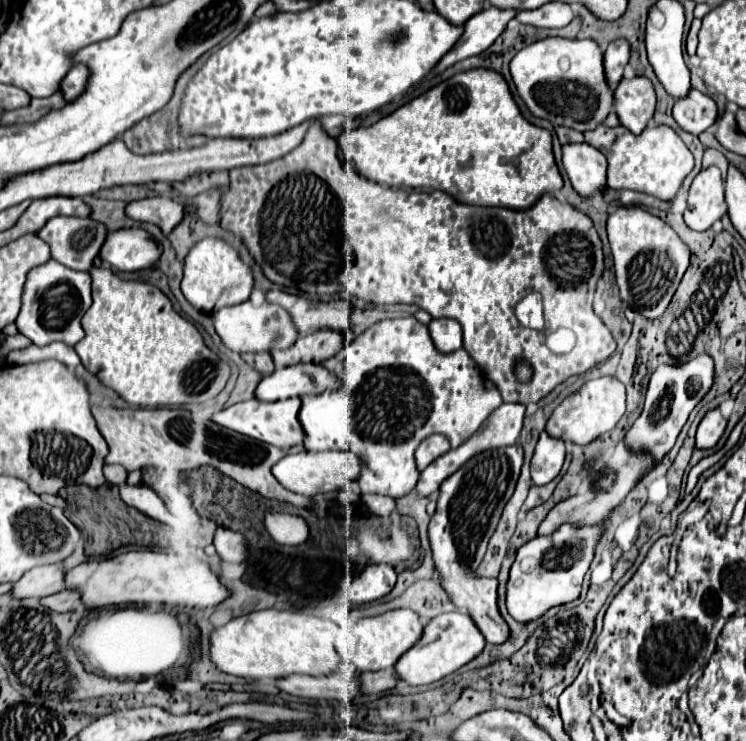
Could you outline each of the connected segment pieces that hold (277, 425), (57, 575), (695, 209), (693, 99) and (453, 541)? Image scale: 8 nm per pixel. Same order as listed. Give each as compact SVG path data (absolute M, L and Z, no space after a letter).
M257 398L233 404L217 414L211 416L211 420L223 428L229 428L233 432L239 432L243 436L273 444L281 450L287 450L295 444L303 442L303 430L301 424L297 422L297 412L299 412L301 400L299 398L287 398L287 400L277 400L277 402L261 402Z
M45 564L45 566L37 566L29 572L25 572L25 576L13 586L11 594L15 598L43 598L43 596L51 596L57 594L65 588L65 570L61 564Z
M719 168L701 170L689 188L685 224L691 230L709 230L725 212L727 204Z
M691 90L689 98L675 102L673 118L685 132L699 136L717 122L719 112L717 112L717 104L707 94L701 94L699 90Z
M519 444L477 454L477 458L465 462L461 470L451 474L441 484L437 510L429 524L433 562L443 590L459 612L471 616L485 640L491 644L505 642L509 636L509 628L497 610L497 578L481 578L475 574L475 570L479 568L487 552L487 542L497 528L505 502L515 490L521 464L523 450Z

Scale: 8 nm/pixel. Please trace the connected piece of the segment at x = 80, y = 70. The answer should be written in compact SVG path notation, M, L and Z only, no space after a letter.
M75 64L73 70L69 70L69 74L61 82L61 92L63 92L63 98L67 102L77 98L77 94L81 94L81 90L85 90L87 76L89 76L89 70L83 64Z

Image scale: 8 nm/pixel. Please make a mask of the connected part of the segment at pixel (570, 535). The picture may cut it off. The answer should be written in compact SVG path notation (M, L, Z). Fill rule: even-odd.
M595 524L591 528L561 526L561 530L557 530L551 536L537 536L535 540L523 544L509 572L509 582L507 582L509 614L517 622L527 624L543 616L549 608L575 600L581 592L581 586L575 586L575 580L577 578L583 580L585 572L589 570L601 530L603 530L601 524Z

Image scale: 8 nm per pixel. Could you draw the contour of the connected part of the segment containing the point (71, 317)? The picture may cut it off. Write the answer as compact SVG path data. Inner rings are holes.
M49 260L45 266L37 266L29 272L23 306L17 318L17 328L23 336L27 336L35 346L45 346L51 342L65 342L75 346L83 336L81 318L91 306L91 276L89 272L71 270L55 260Z

